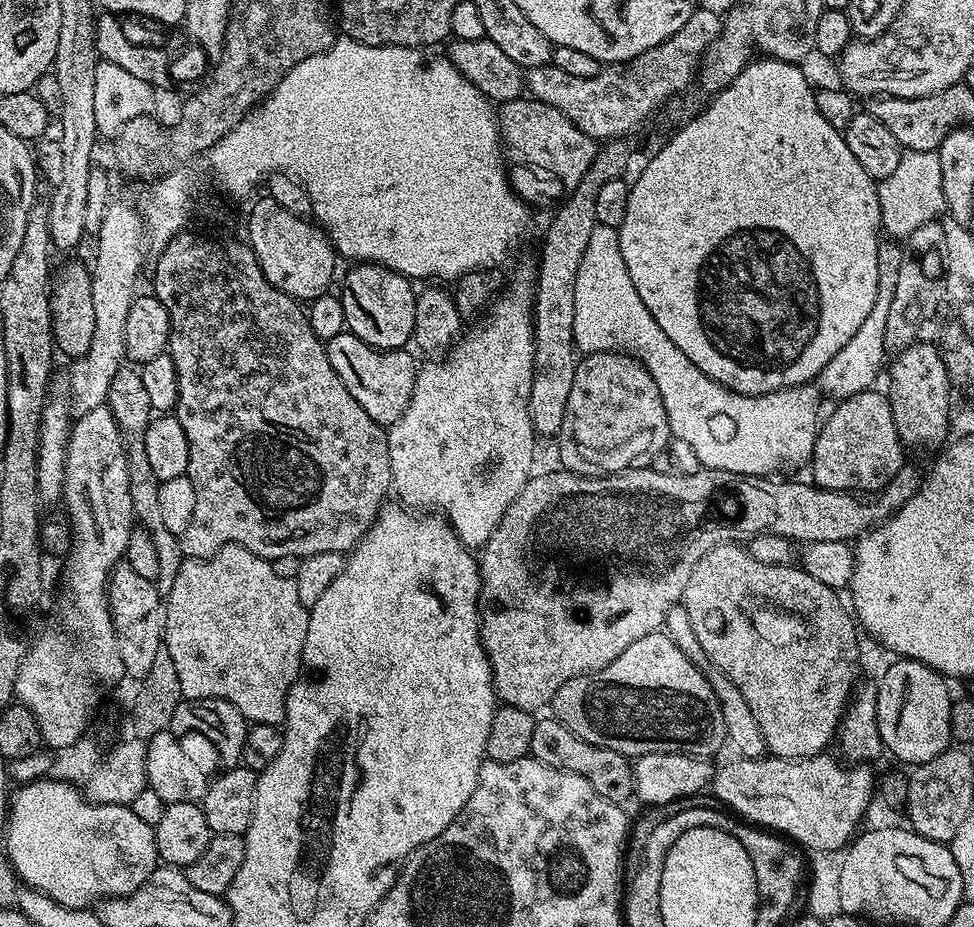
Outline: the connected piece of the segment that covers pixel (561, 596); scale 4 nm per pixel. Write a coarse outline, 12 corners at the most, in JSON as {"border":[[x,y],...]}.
{"border":[[703,466],[533,475],[478,556],[535,713],[664,628],[725,542],[852,542],[865,499]]}

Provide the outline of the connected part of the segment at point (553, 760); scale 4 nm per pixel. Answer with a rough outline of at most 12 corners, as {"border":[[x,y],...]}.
{"border":[[555,718],[531,759],[578,774],[612,804],[632,800],[633,761]]}

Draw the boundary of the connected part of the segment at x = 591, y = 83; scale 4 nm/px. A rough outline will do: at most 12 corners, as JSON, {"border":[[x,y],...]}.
{"border":[[701,6],[666,42],[574,78],[526,72],[582,134],[631,137],[697,79],[721,13]]}

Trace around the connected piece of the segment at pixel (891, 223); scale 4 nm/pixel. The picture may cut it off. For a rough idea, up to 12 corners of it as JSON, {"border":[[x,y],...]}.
{"border":[[905,151],[876,185],[880,227],[914,234],[945,211],[936,152]]}

